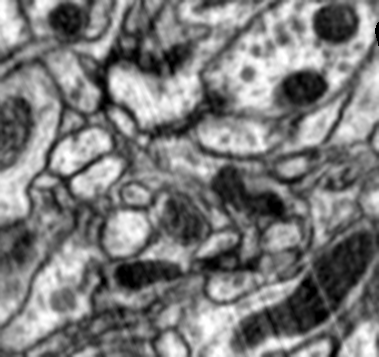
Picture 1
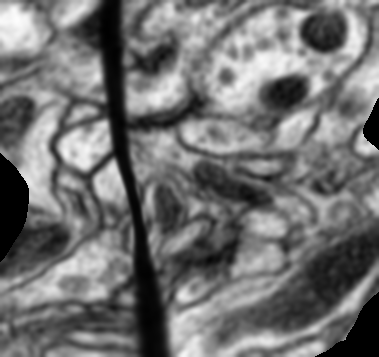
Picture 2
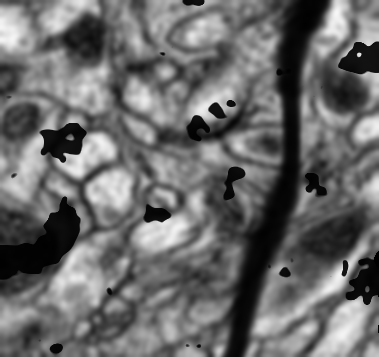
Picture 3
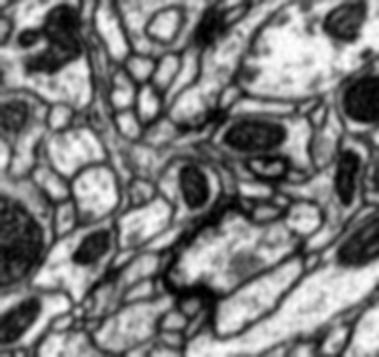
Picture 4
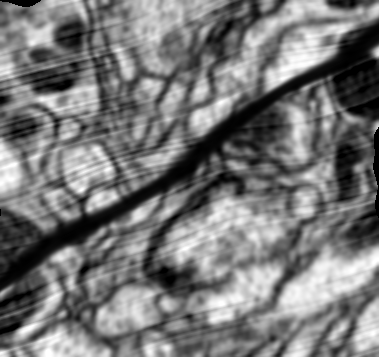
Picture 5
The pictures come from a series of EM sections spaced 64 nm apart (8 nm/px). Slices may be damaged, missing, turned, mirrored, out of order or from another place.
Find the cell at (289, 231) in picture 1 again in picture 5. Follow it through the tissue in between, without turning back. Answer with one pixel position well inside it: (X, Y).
(305, 200)

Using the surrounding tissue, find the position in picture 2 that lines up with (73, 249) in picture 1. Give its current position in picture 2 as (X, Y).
(99, 250)

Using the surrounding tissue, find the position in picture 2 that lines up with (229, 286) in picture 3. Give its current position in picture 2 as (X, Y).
(165, 281)

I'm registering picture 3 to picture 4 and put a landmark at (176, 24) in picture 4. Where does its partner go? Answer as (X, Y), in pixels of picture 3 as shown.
(205, 34)

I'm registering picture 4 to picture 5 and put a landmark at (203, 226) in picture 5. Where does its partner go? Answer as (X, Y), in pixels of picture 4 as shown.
(215, 245)

